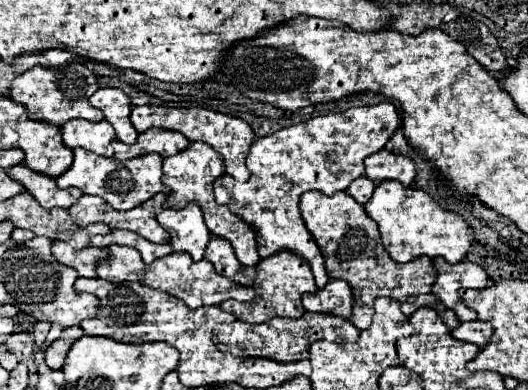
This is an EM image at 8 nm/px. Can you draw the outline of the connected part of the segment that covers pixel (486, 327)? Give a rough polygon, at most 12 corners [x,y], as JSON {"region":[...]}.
{"region":[[480,319],[460,323],[452,337],[476,343],[490,341],[492,325]]}

